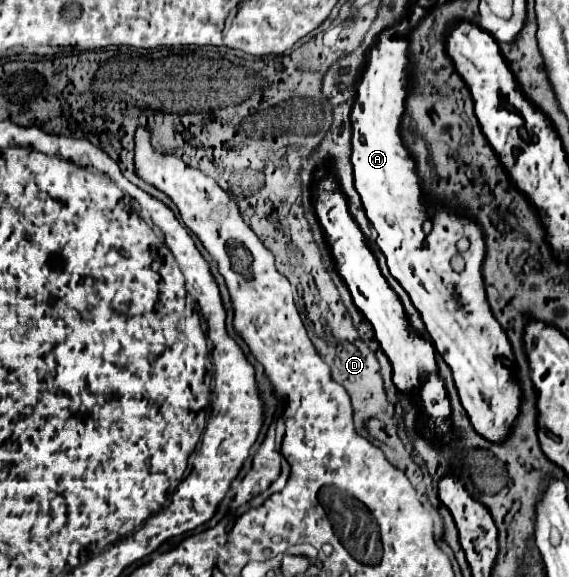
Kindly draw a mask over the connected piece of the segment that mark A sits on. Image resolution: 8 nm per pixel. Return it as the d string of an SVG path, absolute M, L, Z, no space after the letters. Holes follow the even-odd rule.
M403 17L393 27L383 29L377 35L377 41L373 43L373 47L365 53L365 65L359 71L361 75L357 79L357 95L355 95L353 107L351 107L351 125L353 125L351 163L353 163L353 175L355 175L355 189L363 199L363 207L365 207L369 221L373 223L373 227L379 233L375 243L387 259L389 273L409 293L413 305L419 309L419 313L425 321L427 333L429 333L437 353L445 359L445 363L453 371L453 379L455 379L455 385L459 389L461 403L463 403L475 431L481 433L483 437L487 437L489 441L497 441L497 439L501 441L507 437L509 427L513 425L515 417L519 415L521 391L519 391L519 383L517 383L513 365L501 365L501 357L513 359L513 353L511 353L511 345L509 345L503 329L501 327L497 329L499 323L491 315L489 305L485 301L485 289L483 289L483 281L481 281L481 263L483 263L483 255L485 255L483 233L475 223L467 221L465 217L459 219L459 217L443 211L441 217L437 217L431 233L425 235L423 223L427 217L427 207L425 207L423 197L421 197L423 191L419 187L417 175L407 175L407 149L399 137L397 127L399 127L405 97L407 97L405 71L407 71L407 33L409 31L411 31L409 17ZM463 237L469 237L469 249L461 255L465 259L465 271L457 273L451 269L451 259L459 253L457 241ZM455 295L461 297L463 307L455 305L455 301L453 301Z

